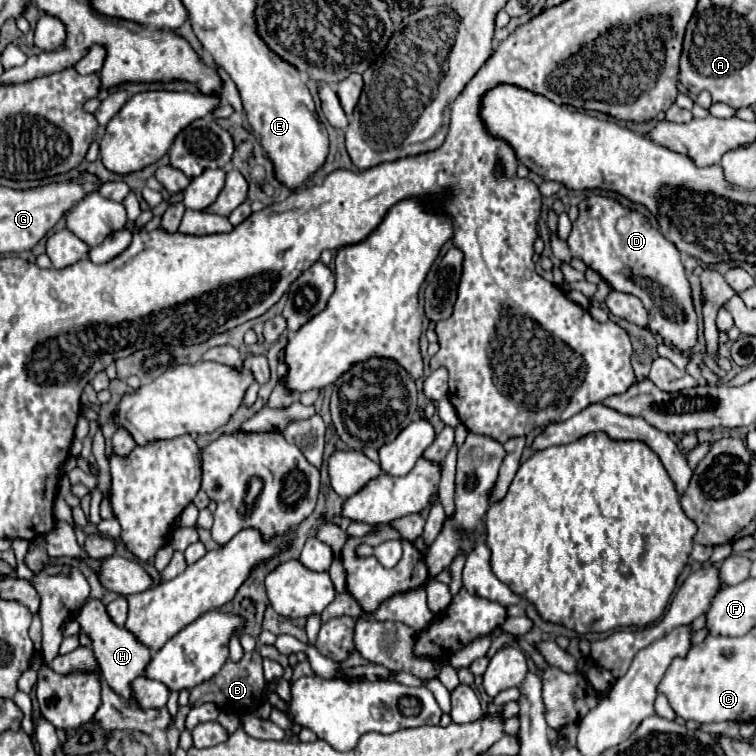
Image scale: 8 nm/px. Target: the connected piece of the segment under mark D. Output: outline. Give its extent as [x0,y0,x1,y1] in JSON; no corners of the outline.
[567,196,697,350]

